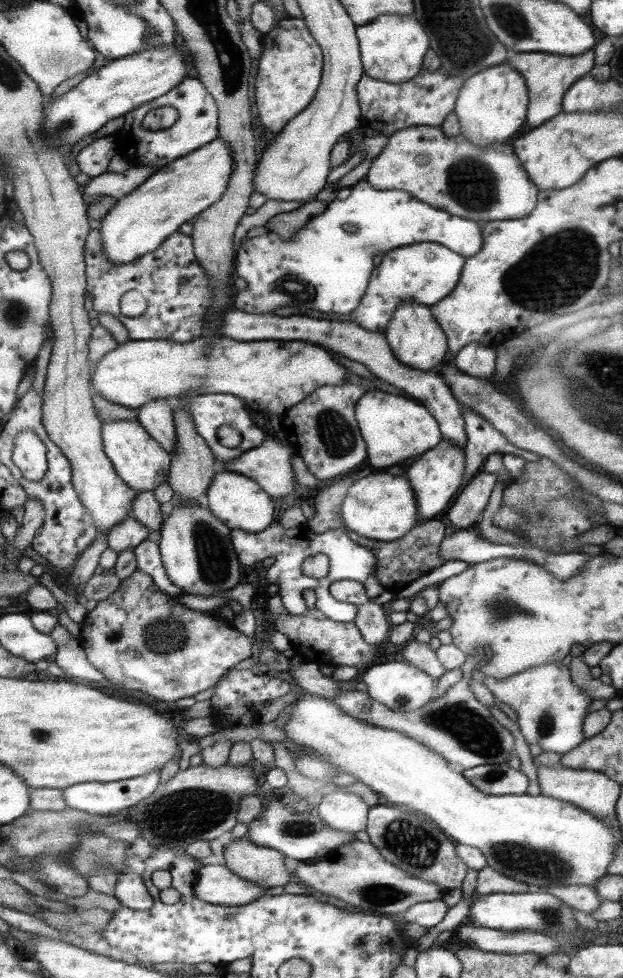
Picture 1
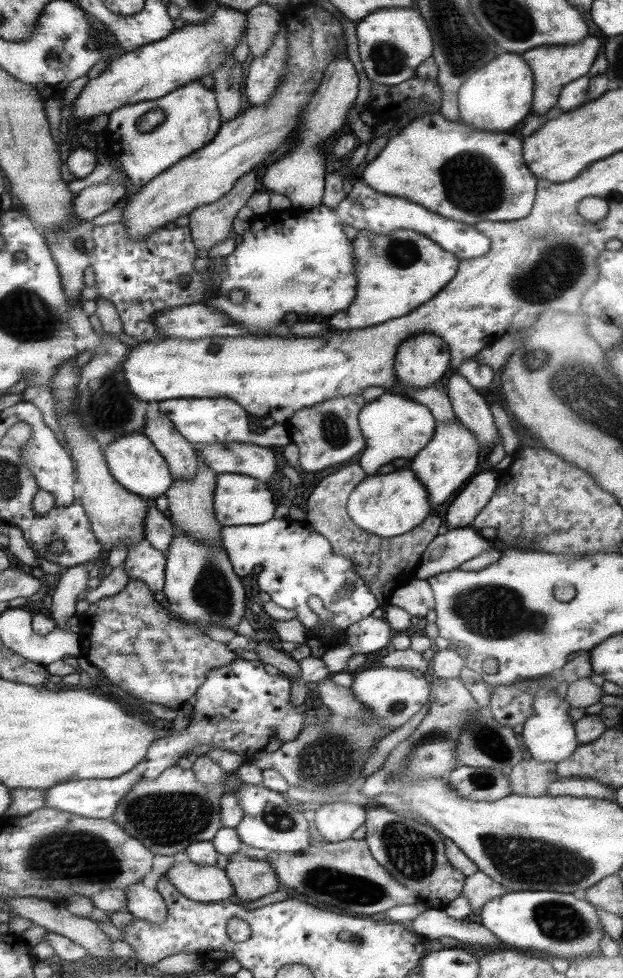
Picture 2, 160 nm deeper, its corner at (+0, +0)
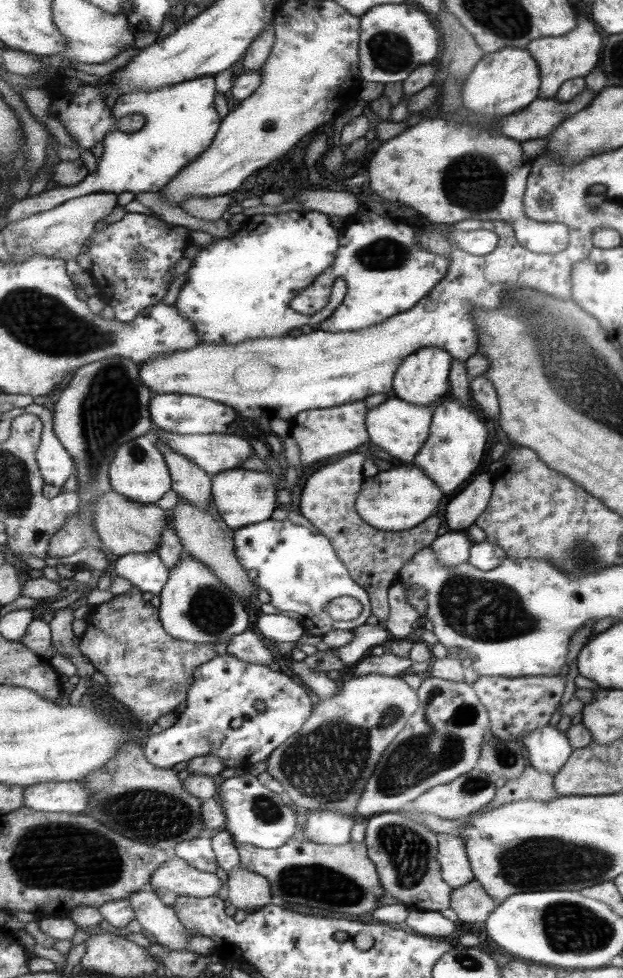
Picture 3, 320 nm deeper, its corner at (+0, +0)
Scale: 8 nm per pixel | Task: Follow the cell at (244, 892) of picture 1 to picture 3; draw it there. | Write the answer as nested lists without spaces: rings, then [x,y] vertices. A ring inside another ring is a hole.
[[[175,856],[158,868],[150,880],[155,893],[157,890],[171,890],[178,896],[209,898],[224,888],[224,882],[215,872],[203,872],[191,866],[186,860]]]

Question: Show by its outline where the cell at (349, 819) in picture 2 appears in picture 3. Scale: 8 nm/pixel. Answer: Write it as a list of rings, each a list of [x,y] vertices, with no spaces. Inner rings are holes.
[[[315,812],[303,820],[302,837],[315,844],[331,846],[349,842],[349,830],[355,823],[351,816],[337,812]]]

